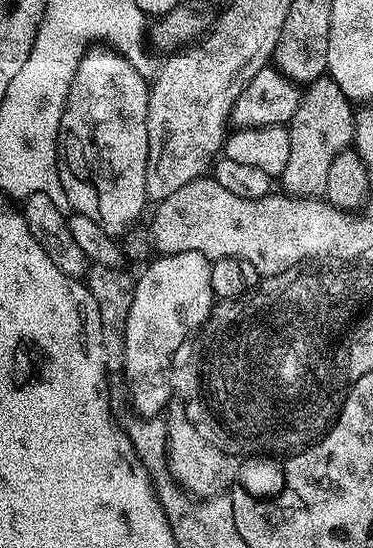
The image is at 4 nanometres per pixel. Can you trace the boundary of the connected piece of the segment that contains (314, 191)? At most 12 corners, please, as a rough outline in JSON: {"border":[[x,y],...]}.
{"border":[[329,76],[305,87],[288,123],[281,189],[325,191],[351,149],[356,110]]}

